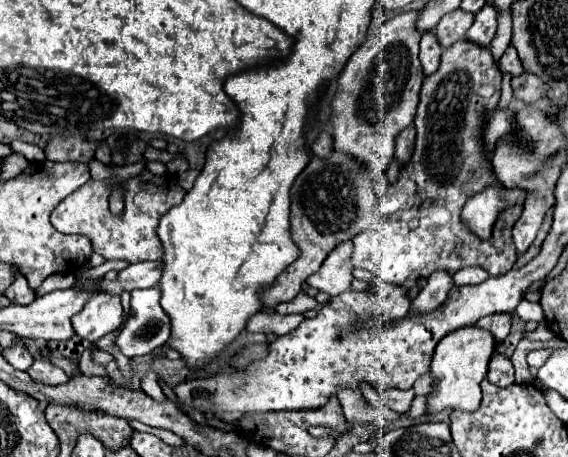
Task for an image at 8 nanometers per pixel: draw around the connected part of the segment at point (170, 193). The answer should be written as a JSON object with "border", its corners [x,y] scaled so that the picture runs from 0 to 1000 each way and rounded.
{"border":[[[250,374],[246,383],[211,396],[218,414],[218,466],[197,470],[194,466],[194,422],[208,405],[204,387],[165,396],[158,392],[151,405],[123,422],[106,449],[92,462],[92,492],[106,510],[137,510],[158,523],[162,545],[176,554],[187,571],[222,571],[222,575],[246,575],[246,571],[282,571],[289,562],[289,540],[278,523],[278,484],[289,466],[296,466],[306,449],[317,449],[327,418],[317,409],[306,383],[271,383],[264,374]]]}

